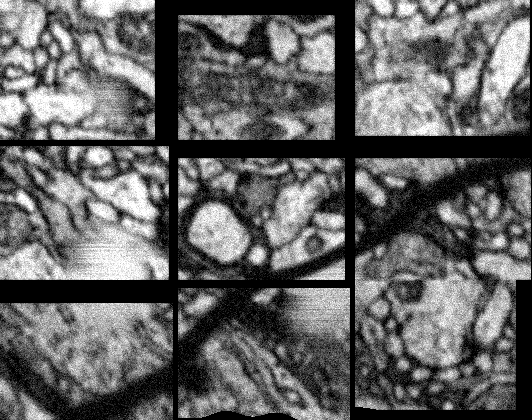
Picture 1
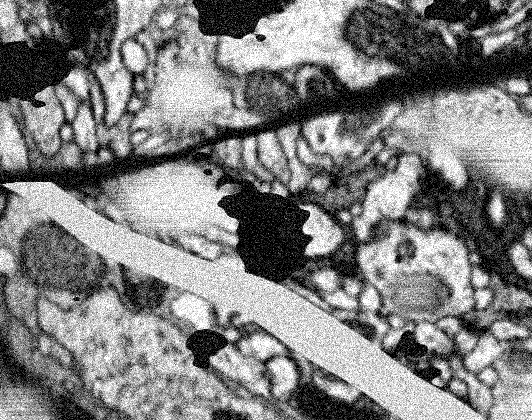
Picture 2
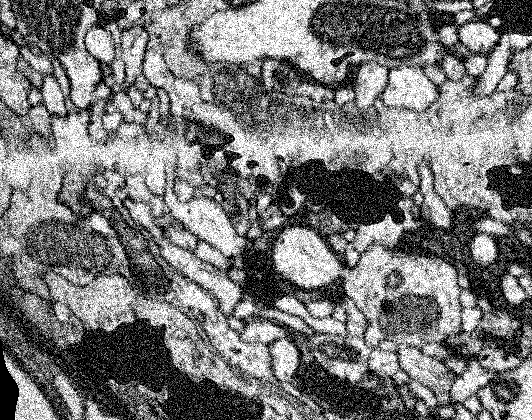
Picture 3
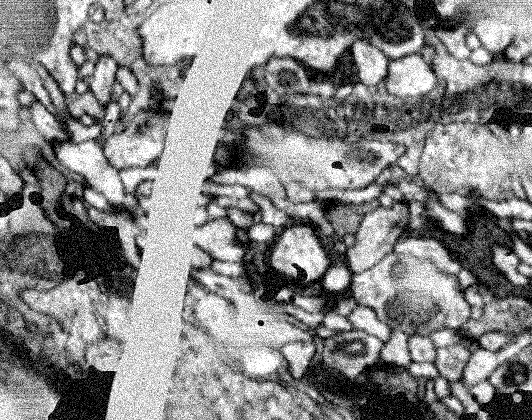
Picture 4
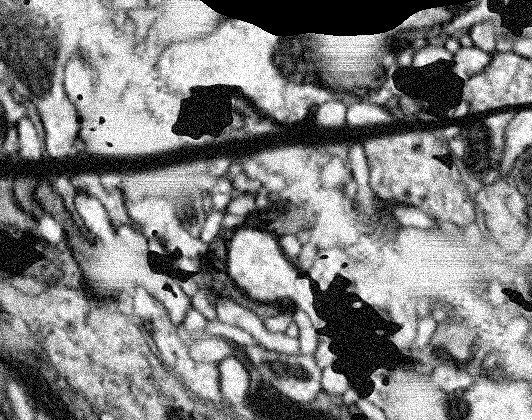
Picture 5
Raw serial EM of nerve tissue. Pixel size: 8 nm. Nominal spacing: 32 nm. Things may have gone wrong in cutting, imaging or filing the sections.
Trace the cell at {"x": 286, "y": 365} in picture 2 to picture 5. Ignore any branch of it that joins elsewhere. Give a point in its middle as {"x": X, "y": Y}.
{"x": 234, "y": 379}

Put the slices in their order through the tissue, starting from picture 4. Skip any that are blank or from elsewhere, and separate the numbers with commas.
4, 1, 2, 3, 5

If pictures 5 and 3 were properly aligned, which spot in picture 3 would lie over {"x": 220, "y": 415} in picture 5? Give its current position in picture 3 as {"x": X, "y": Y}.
{"x": 267, "y": 394}

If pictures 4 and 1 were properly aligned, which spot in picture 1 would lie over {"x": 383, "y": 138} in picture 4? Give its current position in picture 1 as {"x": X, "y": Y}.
{"x": 292, "y": 114}

